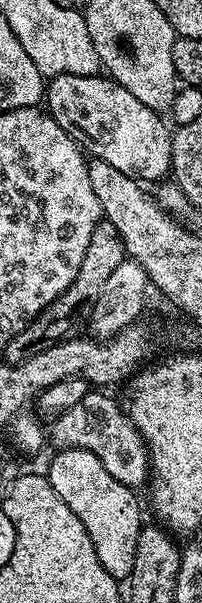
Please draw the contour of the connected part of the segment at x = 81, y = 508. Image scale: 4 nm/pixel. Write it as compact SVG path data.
M61 449L53 454L52 462L46 468L50 487L54 487L62 503L82 519L82 527L86 527L86 535L90 535L90 543L94 543L98 563L102 563L105 571L117 579L131 578L134 551L142 528L140 505L132 494L135 493L133 486L118 483L118 479L102 467L102 459L90 451Z

